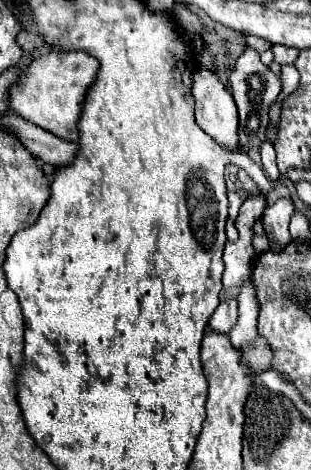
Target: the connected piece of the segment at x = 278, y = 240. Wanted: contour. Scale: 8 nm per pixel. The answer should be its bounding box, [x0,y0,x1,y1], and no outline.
[263,199,293,251]

